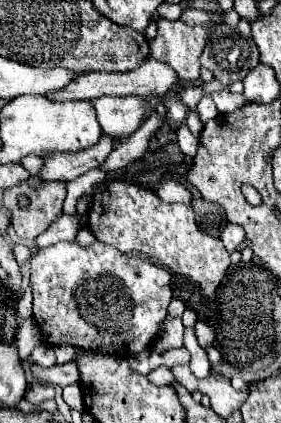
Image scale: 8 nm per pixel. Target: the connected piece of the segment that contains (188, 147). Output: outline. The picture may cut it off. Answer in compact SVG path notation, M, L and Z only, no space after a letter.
M183 122L179 128L177 128L177 144L179 144L179 148L183 150L183 154L187 154L189 158L193 158L195 156L195 152L197 152L197 138L191 134L191 130L187 128L187 124Z

